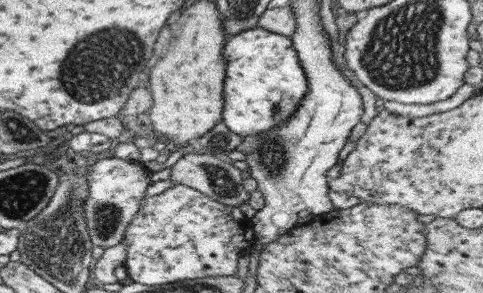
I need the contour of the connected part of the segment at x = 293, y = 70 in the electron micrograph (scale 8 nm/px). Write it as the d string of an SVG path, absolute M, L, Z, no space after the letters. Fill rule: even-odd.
M252 27L226 38L222 49L226 61L223 78L222 122L240 138L258 136L286 122L308 91L308 84L291 39Z

